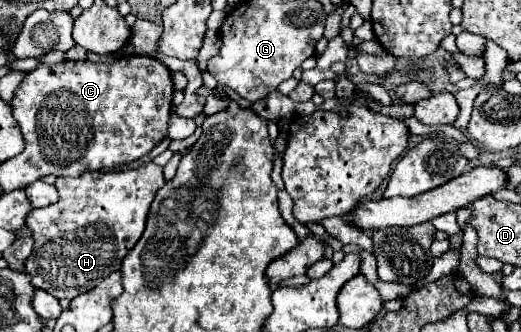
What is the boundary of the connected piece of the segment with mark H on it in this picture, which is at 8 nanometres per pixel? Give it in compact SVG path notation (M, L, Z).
M146 163L138 169L124 169L124 171L108 171L108 173L92 171L76 179L58 177L56 189L60 193L60 201L50 207L32 209L28 217L28 227L34 233L34 249L26 261L26 273L32 277L32 285L36 289L48 291L58 299L76 297L78 293L84 293L94 285L98 285L110 273L118 271L122 259L142 237L150 203L154 201L162 185L164 185L162 167L154 163Z

